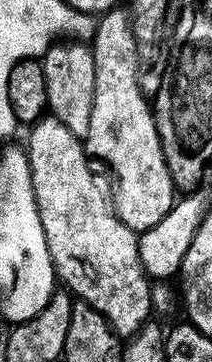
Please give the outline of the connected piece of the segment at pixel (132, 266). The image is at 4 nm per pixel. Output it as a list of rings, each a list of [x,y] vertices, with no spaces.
[[[52,116],[40,117],[27,132],[31,184],[39,208],[39,224],[43,224],[43,236],[47,236],[47,252],[51,252],[56,277],[74,297],[103,315],[120,339],[133,338],[148,323],[149,314],[153,312],[152,285],[140,262],[136,231],[127,228],[112,210],[106,191],[104,194],[89,168],[91,162],[84,151],[84,143],[73,132]]]

